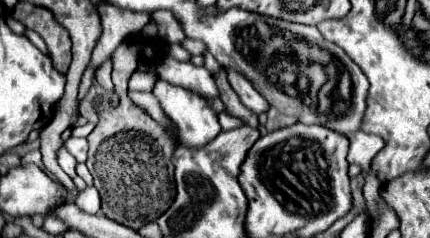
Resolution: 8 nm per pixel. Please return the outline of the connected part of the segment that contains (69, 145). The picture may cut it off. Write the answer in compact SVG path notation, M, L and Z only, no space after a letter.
M70 136L68 140L64 140L64 148L66 148L78 162L86 162L86 150L88 150L86 138Z

